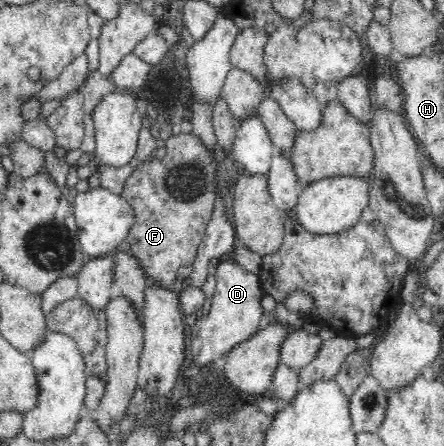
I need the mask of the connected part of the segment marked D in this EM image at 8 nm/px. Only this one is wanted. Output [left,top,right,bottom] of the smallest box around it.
[188,262,264,381]

